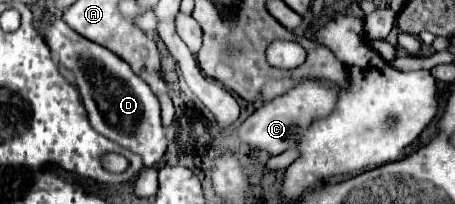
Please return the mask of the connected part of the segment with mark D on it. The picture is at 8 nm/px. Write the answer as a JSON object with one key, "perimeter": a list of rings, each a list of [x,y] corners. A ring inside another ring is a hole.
{"perimeter":[[[49,19],[43,37],[57,61],[75,75],[75,85],[81,93],[91,127],[103,137],[129,149],[143,159],[145,167],[155,165],[167,149],[165,131],[161,127],[161,111],[157,97],[133,69],[109,49],[75,33],[63,19]]]}

